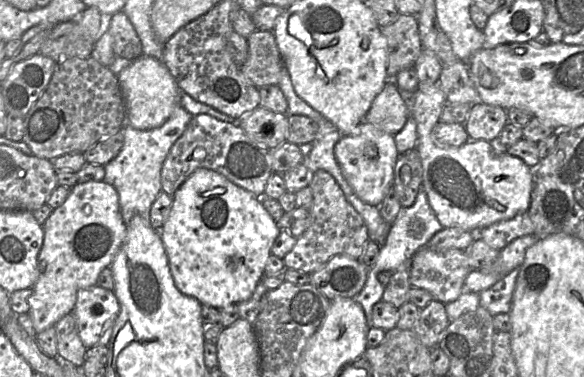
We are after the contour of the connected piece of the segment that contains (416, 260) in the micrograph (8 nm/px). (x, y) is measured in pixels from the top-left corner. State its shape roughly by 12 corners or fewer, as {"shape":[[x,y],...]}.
{"shape":[[424,246],[410,260],[410,284],[444,304],[465,290],[467,251]]}

